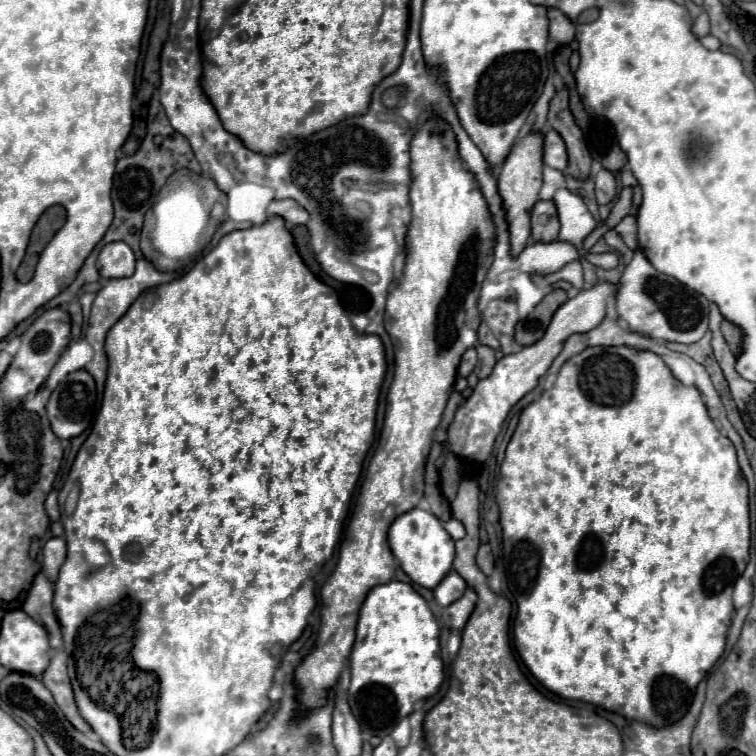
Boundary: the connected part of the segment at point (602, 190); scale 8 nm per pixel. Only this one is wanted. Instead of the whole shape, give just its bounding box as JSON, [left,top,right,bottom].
[595,168,617,204]

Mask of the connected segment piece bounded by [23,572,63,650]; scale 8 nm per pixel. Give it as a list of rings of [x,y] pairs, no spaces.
[[[39,572],[35,576],[35,582],[27,594],[27,600],[23,604],[23,610],[35,620],[39,622],[47,634],[49,634],[49,642],[51,648],[61,650],[63,648],[63,636],[61,636],[61,628],[59,628],[59,620],[53,612],[53,586],[51,582]]]

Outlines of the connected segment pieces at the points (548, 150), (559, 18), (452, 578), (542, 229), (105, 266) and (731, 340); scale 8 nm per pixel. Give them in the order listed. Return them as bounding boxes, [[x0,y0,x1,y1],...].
[[543,130,567,170],[547,8,575,46],[433,572,467,606],[531,200,559,242],[97,242,135,278],[721,320,741,356]]

